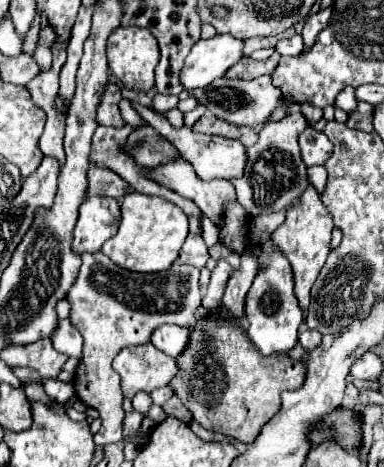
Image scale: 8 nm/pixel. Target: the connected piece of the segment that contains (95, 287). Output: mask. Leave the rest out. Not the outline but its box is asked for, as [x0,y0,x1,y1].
[67,252,201,446]

